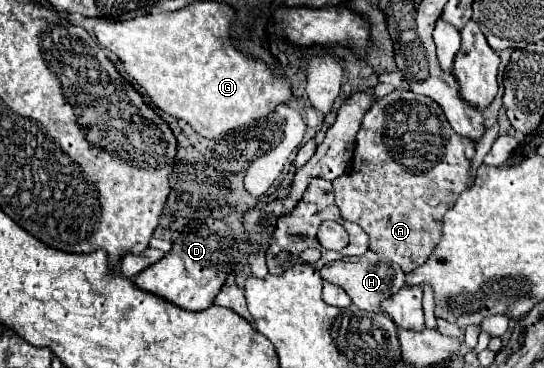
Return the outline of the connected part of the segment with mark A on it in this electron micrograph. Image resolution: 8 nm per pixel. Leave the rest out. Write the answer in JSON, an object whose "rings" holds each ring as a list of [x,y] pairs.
{"rings":[[[394,90],[390,92],[388,100],[376,100],[374,106],[370,108],[370,112],[366,112],[364,120],[362,120],[362,130],[358,132],[358,138],[356,138],[356,150],[354,150],[354,160],[352,160],[352,170],[348,176],[342,176],[342,178],[336,178],[332,184],[334,184],[334,194],[336,194],[336,204],[340,206],[342,210],[342,216],[350,222],[356,222],[364,228],[364,232],[370,236],[370,250],[374,250],[376,254],[380,254],[382,258],[398,264],[404,272],[412,272],[414,268],[422,266],[428,256],[434,252],[436,244],[440,242],[442,238],[442,214],[454,206],[456,198],[468,188],[468,168],[470,168],[470,160],[474,156],[474,142],[466,136],[460,136],[456,134],[448,122],[446,122],[446,116],[442,114],[442,108],[426,98],[426,96],[416,96],[412,94],[412,100],[400,100],[400,90]]]}

